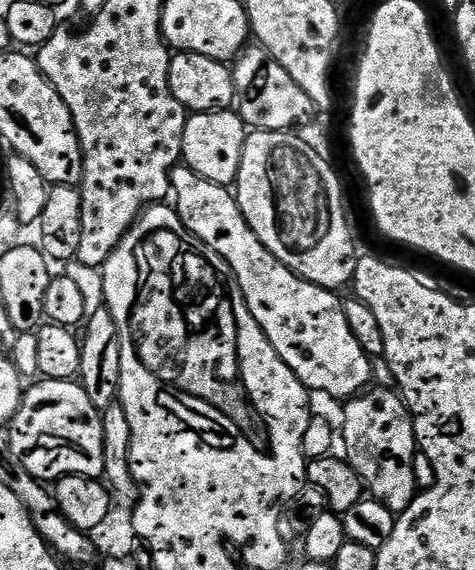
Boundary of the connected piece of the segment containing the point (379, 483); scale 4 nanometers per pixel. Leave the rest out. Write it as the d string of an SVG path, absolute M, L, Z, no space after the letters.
M367 388L356 397L349 398L345 402L346 410L342 413L342 429L340 425L340 441L346 444L345 460L358 472L362 478L362 484L368 490L373 500L381 501L395 515L403 513L420 490L414 474L414 459L419 456L418 440L414 438L414 420L410 418L410 412L406 402L393 388L374 389Z

